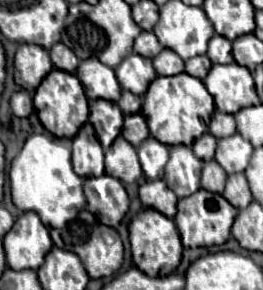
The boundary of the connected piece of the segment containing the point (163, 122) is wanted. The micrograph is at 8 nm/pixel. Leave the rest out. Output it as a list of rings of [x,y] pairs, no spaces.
[[[179,73],[173,77],[157,77],[151,85],[149,91],[143,99],[141,115],[145,117],[151,137],[165,145],[193,145],[195,139],[199,139],[207,127],[209,119],[215,111],[213,97],[205,89],[203,81],[197,77],[191,77],[187,73]]]

